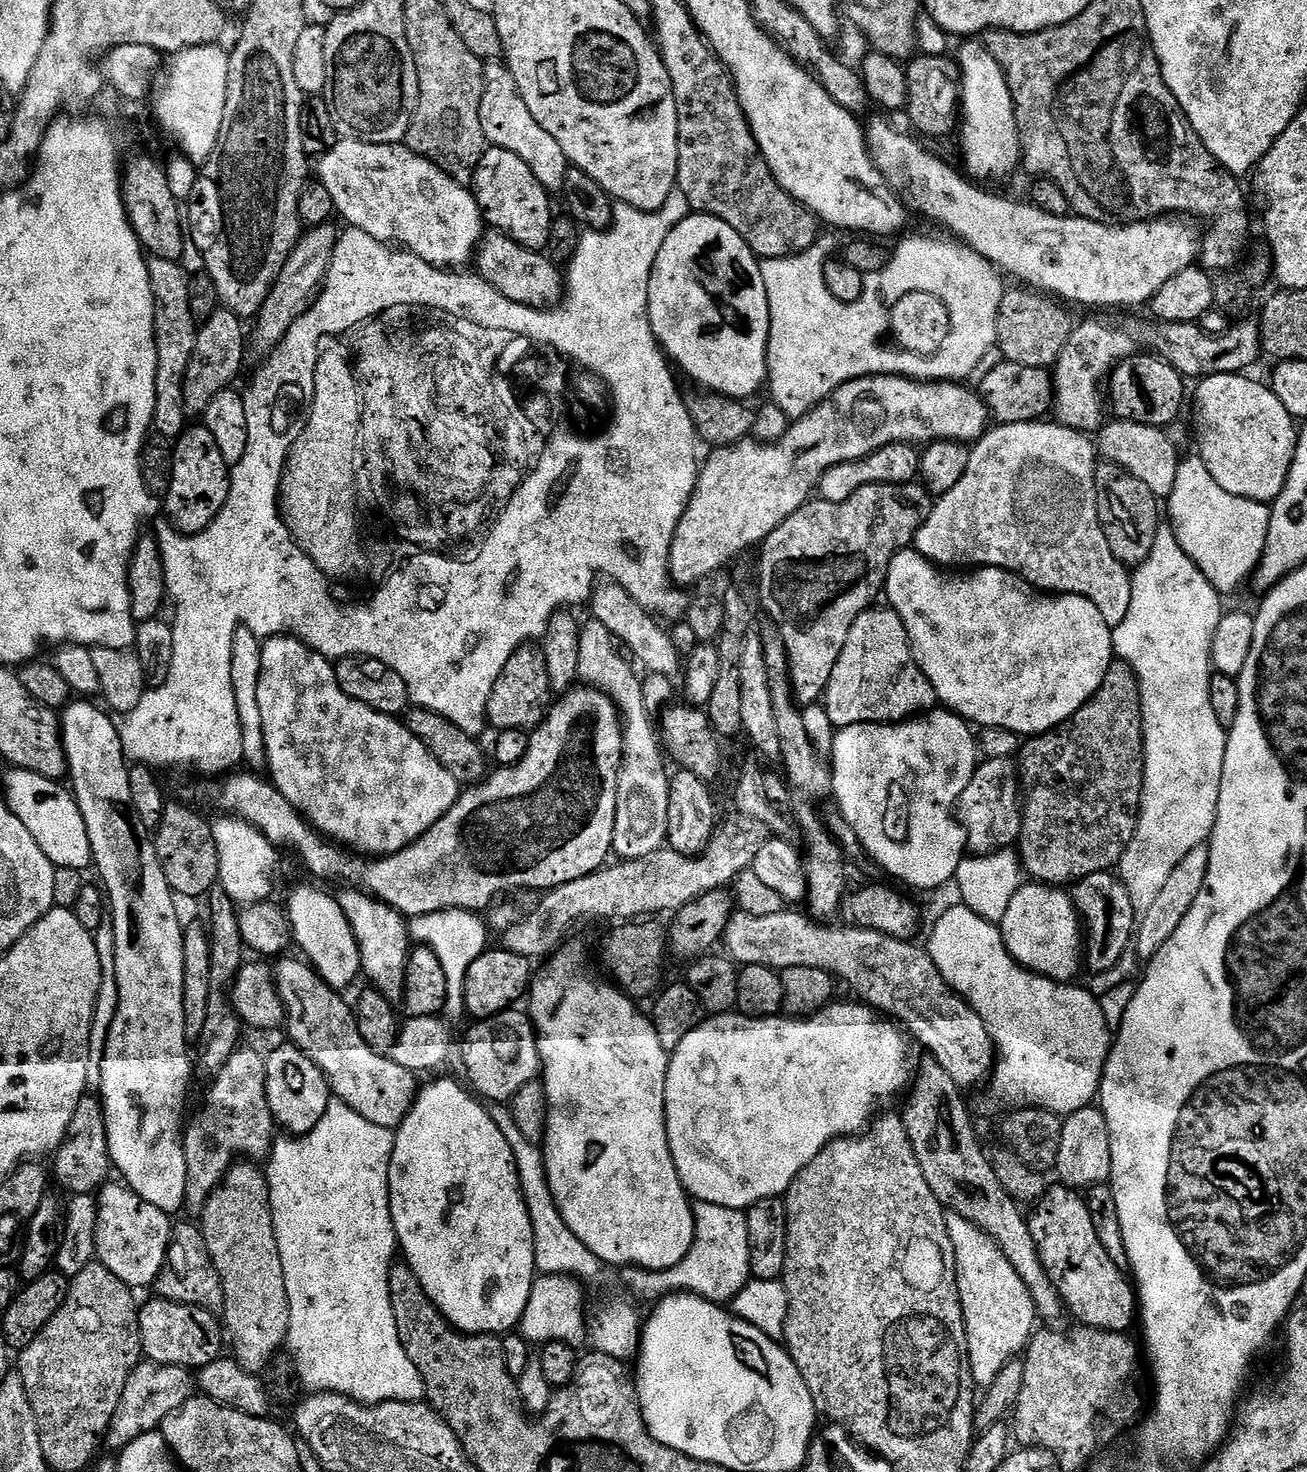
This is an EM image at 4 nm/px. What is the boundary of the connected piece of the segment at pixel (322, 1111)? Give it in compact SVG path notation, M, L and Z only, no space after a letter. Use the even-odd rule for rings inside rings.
M283 1042L267 1057L266 1098L270 1114L285 1133L299 1138L310 1134L326 1114L329 1104L333 1103L332 1087L328 1085L324 1072L303 1050L291 1042Z

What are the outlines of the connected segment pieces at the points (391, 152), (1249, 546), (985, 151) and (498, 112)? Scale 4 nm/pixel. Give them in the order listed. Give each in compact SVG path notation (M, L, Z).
M337 139L329 152L319 157L314 172L318 181L329 192L333 206L345 225L366 230L370 238L378 238L384 244L399 246L418 258L430 262L435 268L460 270L471 265L474 253L480 246L486 231L484 216L471 187L458 183L453 176L443 172L437 164L425 156L398 144L367 144L361 140Z
M1184 458L1177 466L1173 492L1166 499L1166 516L1172 519L1170 527L1178 538L1178 546L1190 554L1194 566L1206 574L1217 592L1227 594L1242 587L1247 580L1249 583L1266 546L1272 517L1267 503L1230 494L1218 486L1201 459Z
M964 42L960 48L960 56L958 55L958 63L960 65L960 108L962 109L962 119L958 124L958 132L960 128L960 152L964 155L964 168L963 171L967 173L973 181L988 182L984 180L996 180L999 176L1004 176L1007 172L1012 172L1022 160L1022 153L1020 151L1020 135L1016 129L1016 107L1012 101L1010 94L1010 86L1006 82L1006 78L1002 74L1002 70L998 66L998 62L994 62L994 58L990 58L990 54L985 50L983 43L980 42Z
M503 62L485 63L480 117L482 134L491 147L510 150L522 158L549 194L562 193L563 180L570 167L566 154L562 154L562 146L558 146L558 141L546 134L542 126L538 126L534 114L530 114L526 107L526 102L522 102L522 94L518 94L518 82L514 82L514 74L510 74L508 65Z

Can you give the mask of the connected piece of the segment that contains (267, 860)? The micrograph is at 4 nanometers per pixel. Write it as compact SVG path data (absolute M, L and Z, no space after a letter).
M227 814L219 818L221 820L211 821L214 842L218 846L219 887L224 888L238 906L257 904L269 899L273 895L272 879L276 876L276 845L245 820L237 820L235 816Z

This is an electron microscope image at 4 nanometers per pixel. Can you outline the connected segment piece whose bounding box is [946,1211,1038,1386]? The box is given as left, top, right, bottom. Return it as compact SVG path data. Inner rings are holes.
M949 1211L946 1218L947 1234L954 1246L956 1281L968 1335L972 1379L977 1385L986 1386L998 1378L1002 1366L1017 1359L1027 1349L1038 1324L1034 1298L1002 1250L981 1228L954 1211Z

